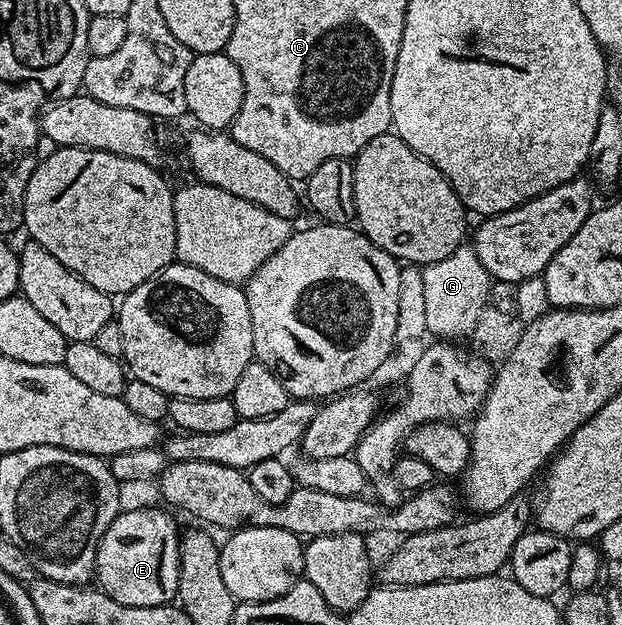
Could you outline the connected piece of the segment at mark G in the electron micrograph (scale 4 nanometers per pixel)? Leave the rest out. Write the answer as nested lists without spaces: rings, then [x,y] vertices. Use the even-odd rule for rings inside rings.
[[[463,244],[452,252],[452,256],[444,256],[444,260],[429,263],[422,270],[424,280],[424,316],[428,320],[428,331],[431,335],[442,340],[462,340],[462,337],[473,335],[477,322],[483,316],[488,306],[490,297],[490,285],[492,279],[490,273],[480,264],[476,252],[469,245]]]

